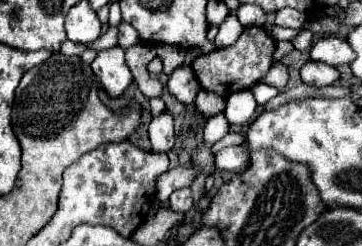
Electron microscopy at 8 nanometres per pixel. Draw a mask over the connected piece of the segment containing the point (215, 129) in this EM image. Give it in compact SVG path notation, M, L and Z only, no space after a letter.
M217 114L217 116L211 116L205 124L205 134L203 134L203 140L207 146L213 146L219 138L223 138L225 134L229 132L229 122L225 118L225 114Z

